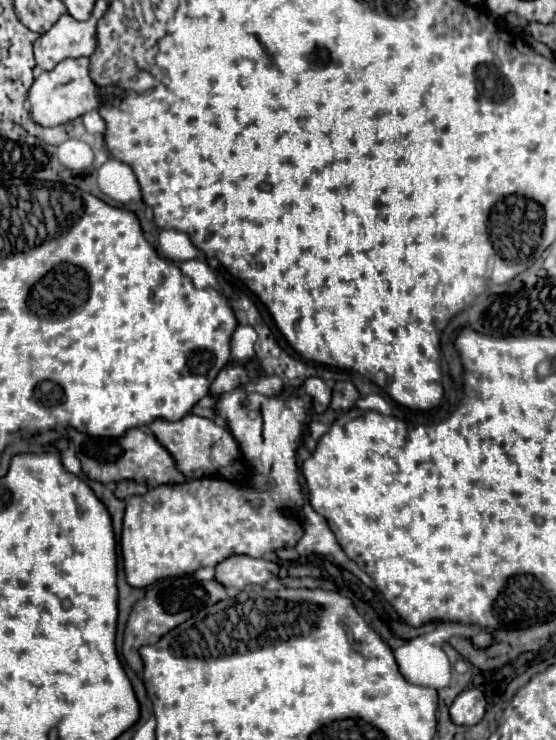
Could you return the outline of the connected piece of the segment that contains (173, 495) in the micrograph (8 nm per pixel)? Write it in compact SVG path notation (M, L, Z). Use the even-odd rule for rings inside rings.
M228 364L220 374L218 378L214 380L212 384L212 392L214 396L218 398L218 404L216 404L216 412L220 416L224 416L230 424L230 432L234 434L234 438L238 440L240 444L240 452L242 452L242 458L246 462L246 466L250 466L252 474L246 482L226 482L226 480L218 480L218 478L202 478L202 480L190 480L186 484L164 484L164 486L158 486L158 488L152 488L150 492L146 492L144 496L130 496L126 500L126 512L124 512L124 528L122 528L122 538L120 538L120 550L122 550L122 560L124 560L124 572L126 572L126 580L132 588L146 588L150 584L154 584L156 580L162 580L162 578L174 578L174 576L184 576L184 574L190 574L202 566L216 566L220 560L228 558L228 556L234 556L234 554L246 554L246 556L252 556L252 558L262 558L266 552L276 552L280 548L292 548L296 546L296 542L302 538L304 534L304 528L300 524L300 520L296 516L286 516L284 512L288 510L290 514L298 512L300 506L302 506L302 492L300 492L300 484L298 484L298 464L296 464L296 450L298 446L302 444L302 430L304 430L304 420L306 420L306 412L310 410L310 398L300 394L300 396L288 396L288 394L278 394L278 396L260 396L260 394L246 394L246 384L250 382L250 374L244 366L232 366Z

